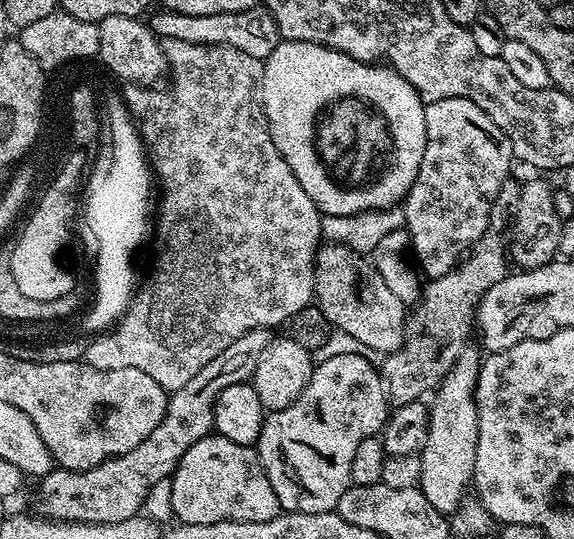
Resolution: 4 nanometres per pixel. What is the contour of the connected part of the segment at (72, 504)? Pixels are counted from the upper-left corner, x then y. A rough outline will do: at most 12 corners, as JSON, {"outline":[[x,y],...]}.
{"outline":[[238,337],[168,395],[146,441],[89,471],[55,469],[31,510],[58,523],[141,514],[226,385],[249,382],[269,342]]}

